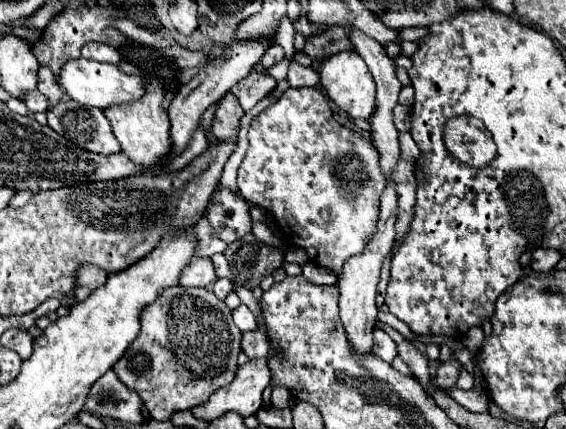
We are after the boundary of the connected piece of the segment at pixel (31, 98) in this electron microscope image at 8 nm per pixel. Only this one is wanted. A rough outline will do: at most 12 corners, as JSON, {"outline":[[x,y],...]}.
{"outline":[[37,90],[27,92],[25,102],[29,112],[49,110],[45,96]]}

